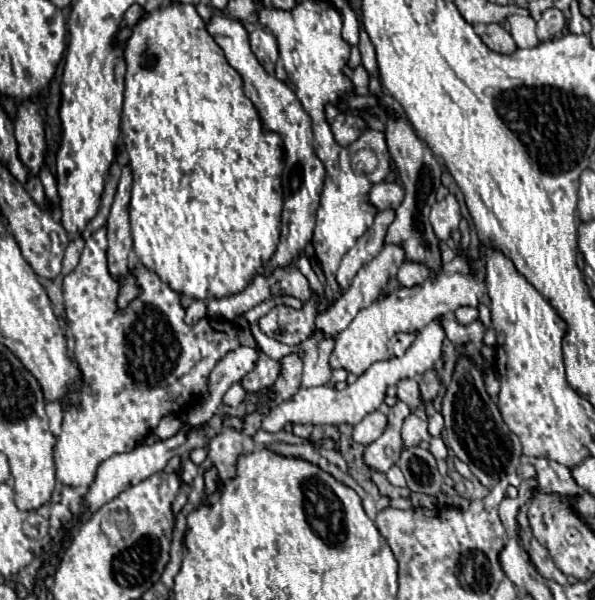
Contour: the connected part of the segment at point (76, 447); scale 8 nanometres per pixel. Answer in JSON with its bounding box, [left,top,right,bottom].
[37,228,256,534]

